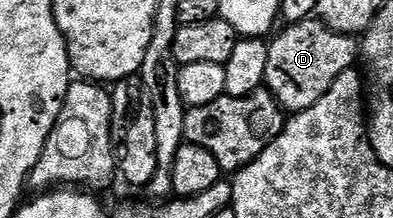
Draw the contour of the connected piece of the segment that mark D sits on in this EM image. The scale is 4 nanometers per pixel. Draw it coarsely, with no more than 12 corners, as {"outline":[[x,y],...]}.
{"outline":[[315,17],[268,43],[264,87],[285,112],[322,101],[358,43]]}

